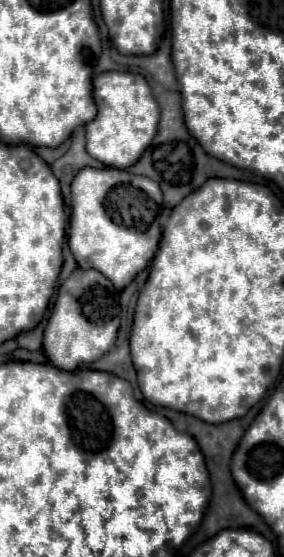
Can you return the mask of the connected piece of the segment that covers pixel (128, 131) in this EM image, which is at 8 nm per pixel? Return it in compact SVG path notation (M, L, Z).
M106 71L96 75L92 85L92 97L98 107L98 115L86 123L86 151L106 167L126 169L140 159L156 135L160 119L158 103L154 101L150 85L142 75Z

